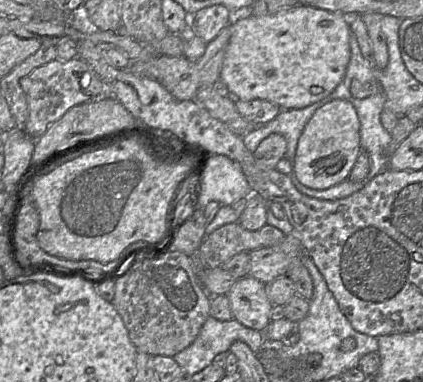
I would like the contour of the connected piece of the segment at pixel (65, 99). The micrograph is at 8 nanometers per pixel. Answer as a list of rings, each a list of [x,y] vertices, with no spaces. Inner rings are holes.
[[[79,57],[68,61],[55,59],[35,68],[20,80],[20,85],[29,111],[24,130],[33,139],[41,137],[50,125],[60,119],[73,106],[113,97],[105,90],[105,84],[95,71]]]

